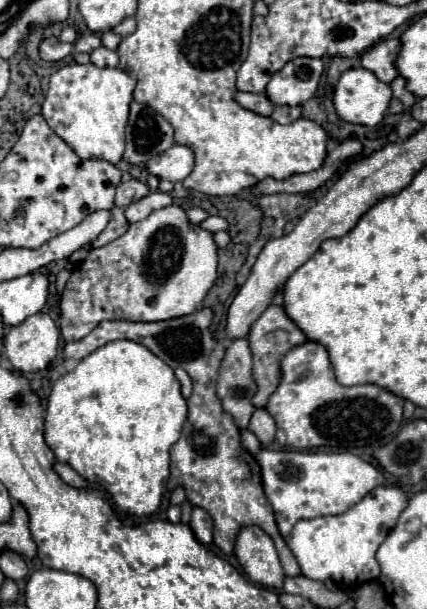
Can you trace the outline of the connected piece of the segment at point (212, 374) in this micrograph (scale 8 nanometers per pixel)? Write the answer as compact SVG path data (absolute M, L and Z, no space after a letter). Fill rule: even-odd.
M203 307L191 315L157 321L157 323L133 323L133 321L101 321L95 331L91 331L87 337L67 343L63 347L65 359L83 359L95 349L103 347L109 341L117 339L129 339L135 343L141 343L151 353L155 353L159 359L163 359L169 367L177 369L183 367L191 379L193 379L193 393L187 399L189 415L181 433L181 439L171 447L171 477L167 487L173 491L177 485L185 487L187 499L191 505L203 507L211 519L213 519L213 543L225 553L233 553L235 535L245 525L259 525L275 543L275 549L279 551L279 559L283 565L285 575L293 577L299 575L299 565L289 551L287 543L283 541L275 515L271 509L271 503L267 501L261 485L261 471L253 455L249 455L241 447L241 435L239 429L229 413L223 411L219 397L215 395L215 381L217 381L217 369L223 359L225 347L215 347L215 337L209 329L213 321L213 309Z

